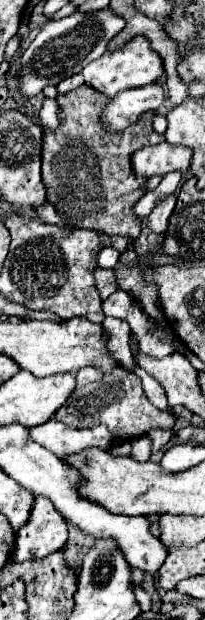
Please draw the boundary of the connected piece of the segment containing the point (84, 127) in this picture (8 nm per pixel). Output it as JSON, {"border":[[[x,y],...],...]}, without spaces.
{"border":[[[83,84],[65,95],[59,94],[57,103],[61,108],[59,114],[59,126],[57,130],[43,128],[43,150],[41,150],[41,162],[43,162],[43,184],[47,188],[47,200],[55,206],[57,214],[73,224],[75,228],[91,228],[105,236],[129,236],[137,238],[141,234],[141,218],[133,214],[133,208],[137,200],[145,194],[145,176],[137,176],[131,166],[131,156],[139,148],[147,144],[159,144],[165,142],[161,134],[153,130],[153,114],[145,112],[133,128],[125,128],[125,132],[105,132],[101,128],[101,108],[105,106],[105,100],[111,100],[103,92],[97,92],[95,88],[89,88]]]}

